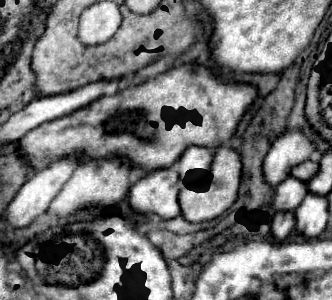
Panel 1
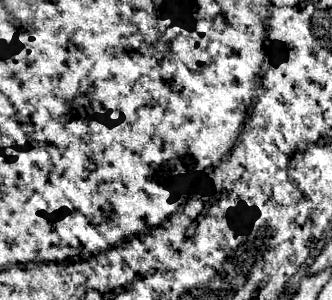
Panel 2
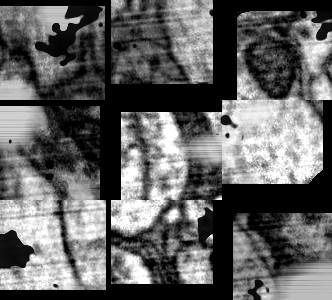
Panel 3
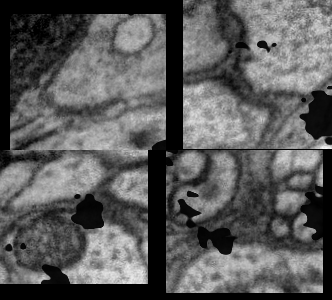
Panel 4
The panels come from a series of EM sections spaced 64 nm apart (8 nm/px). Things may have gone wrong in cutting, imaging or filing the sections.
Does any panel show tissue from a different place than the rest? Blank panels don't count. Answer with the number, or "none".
2

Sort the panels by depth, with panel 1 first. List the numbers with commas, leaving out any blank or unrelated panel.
1, 4, 3

